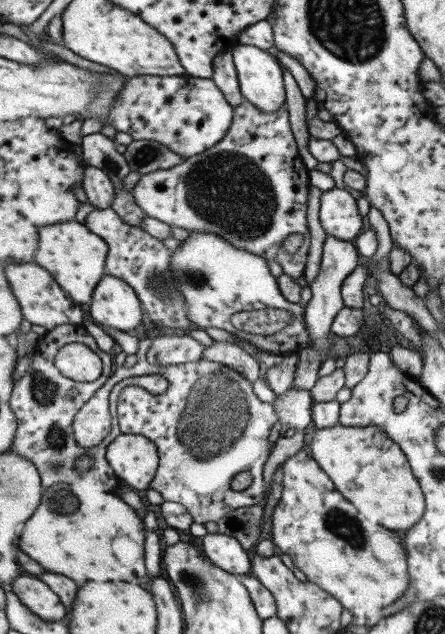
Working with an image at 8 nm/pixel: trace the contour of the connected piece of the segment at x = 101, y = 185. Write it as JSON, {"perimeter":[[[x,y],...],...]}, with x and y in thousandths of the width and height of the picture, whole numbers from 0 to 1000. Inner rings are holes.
{"perimeter":[[[193,260],[189,268],[187,298],[196,315],[218,330],[249,328],[261,314],[261,297],[240,273],[216,262]]]}

